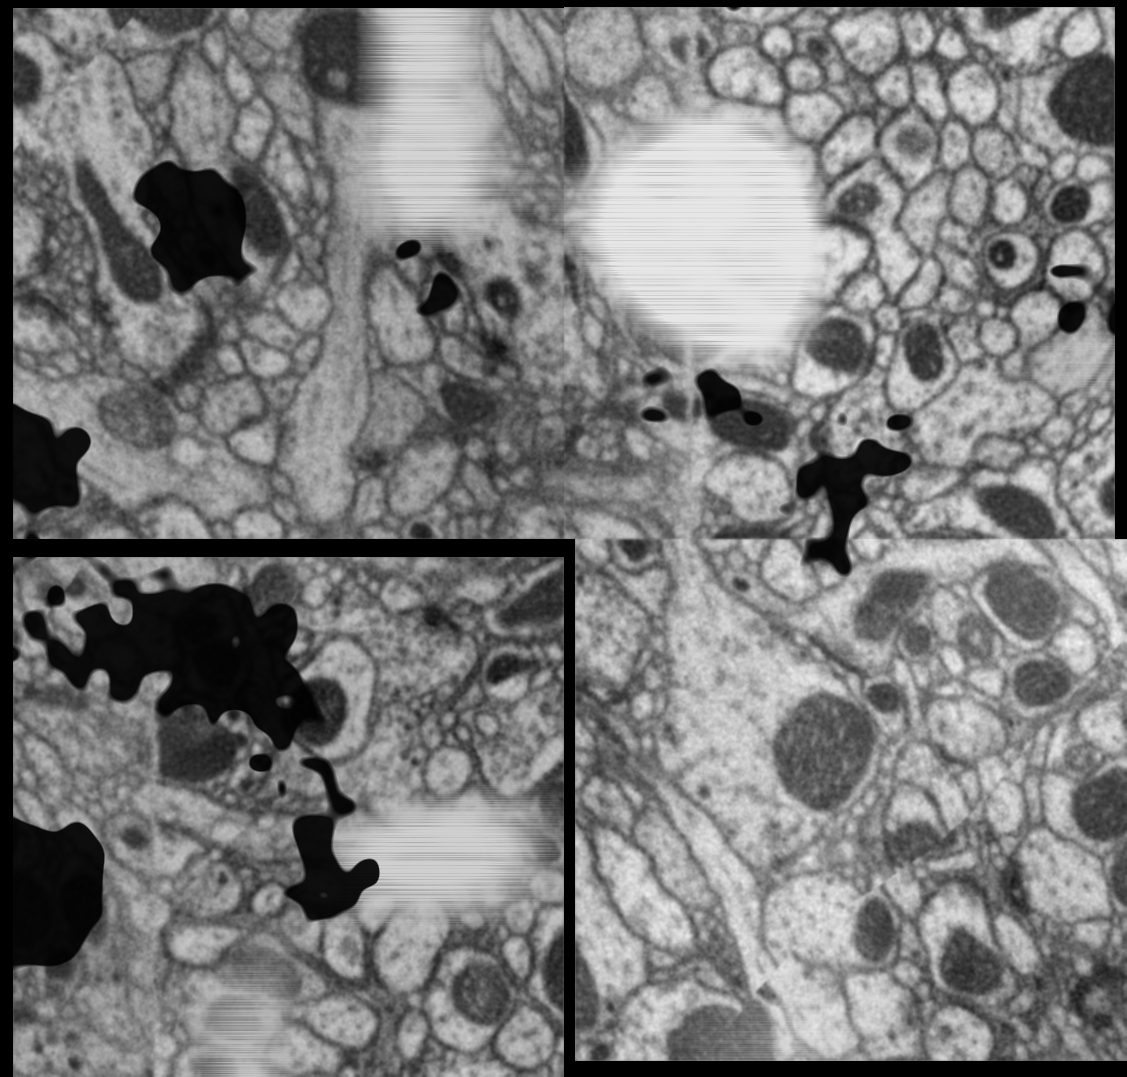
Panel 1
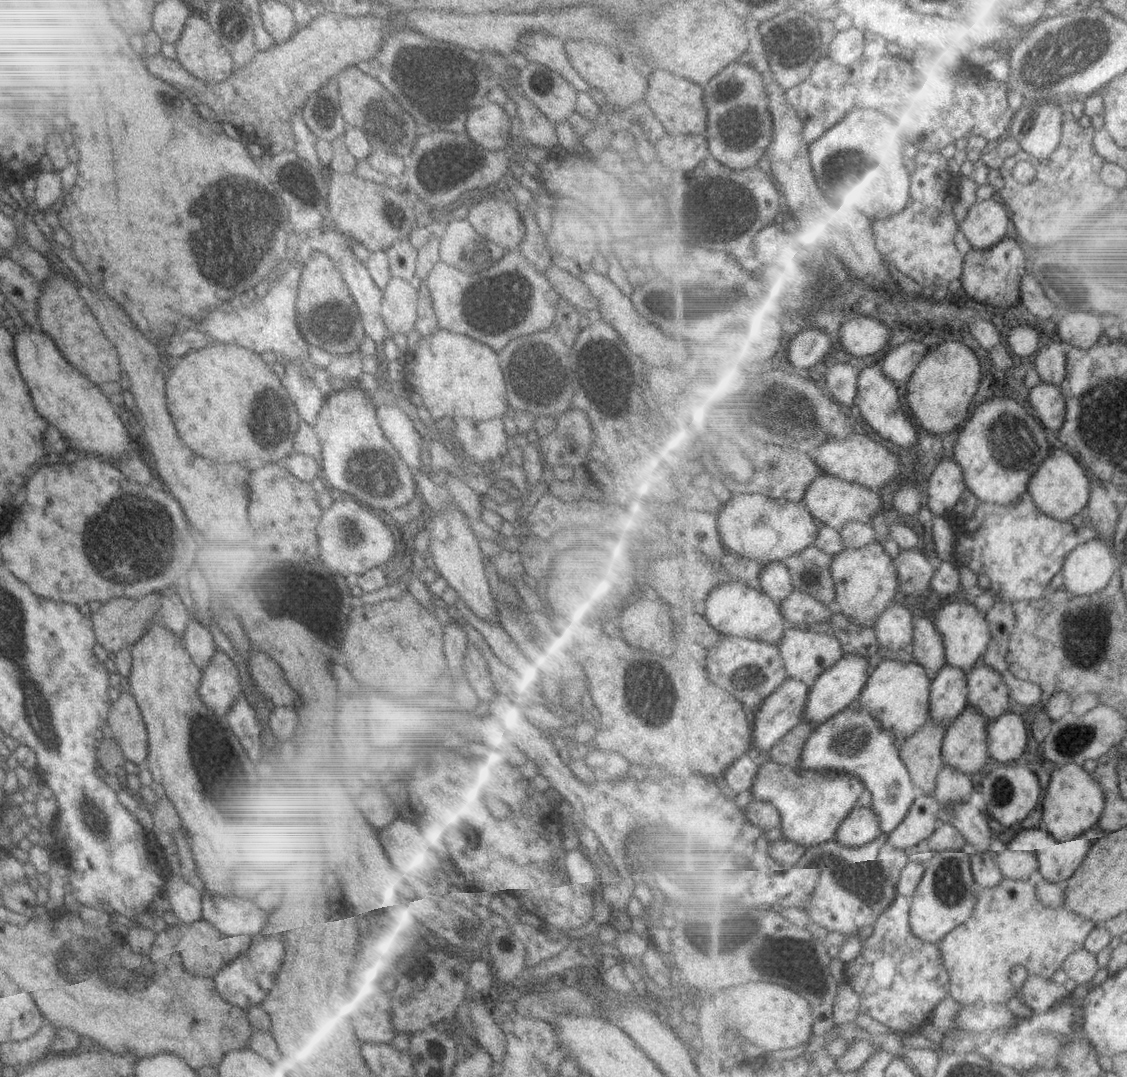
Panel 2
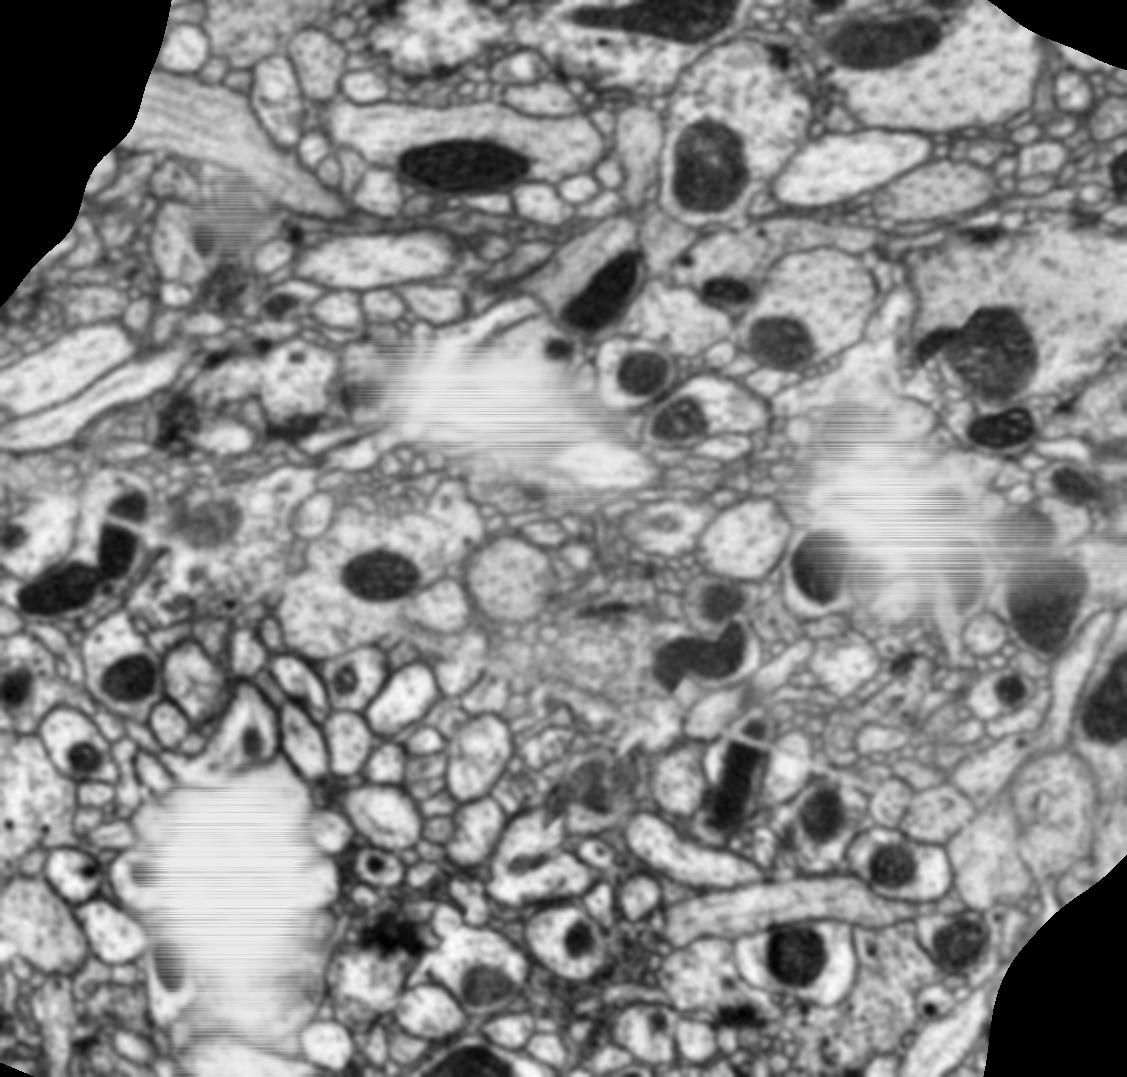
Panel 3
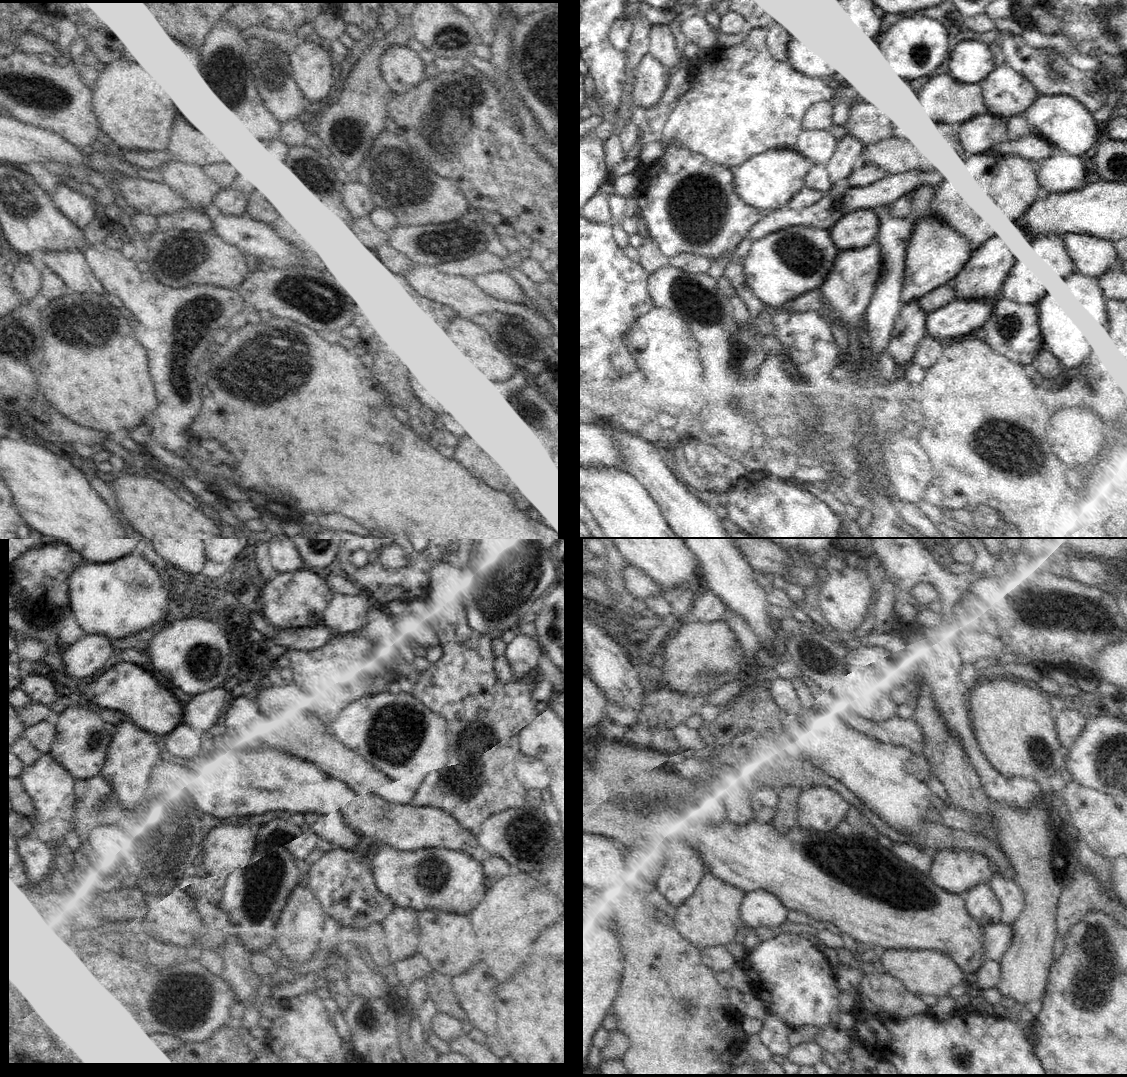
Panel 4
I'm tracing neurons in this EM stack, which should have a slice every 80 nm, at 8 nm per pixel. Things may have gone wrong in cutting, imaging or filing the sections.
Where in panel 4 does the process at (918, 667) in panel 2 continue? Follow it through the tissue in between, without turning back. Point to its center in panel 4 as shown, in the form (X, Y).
(995, 187)

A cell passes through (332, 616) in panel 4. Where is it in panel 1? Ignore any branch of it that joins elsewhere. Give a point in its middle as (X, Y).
(450, 769)

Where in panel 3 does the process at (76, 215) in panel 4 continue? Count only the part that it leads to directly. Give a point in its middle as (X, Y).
(726, 447)

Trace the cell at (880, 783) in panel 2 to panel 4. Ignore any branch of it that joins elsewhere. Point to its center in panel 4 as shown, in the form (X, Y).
(936, 252)

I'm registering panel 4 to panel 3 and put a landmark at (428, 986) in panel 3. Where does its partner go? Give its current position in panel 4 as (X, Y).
(92, 555)

